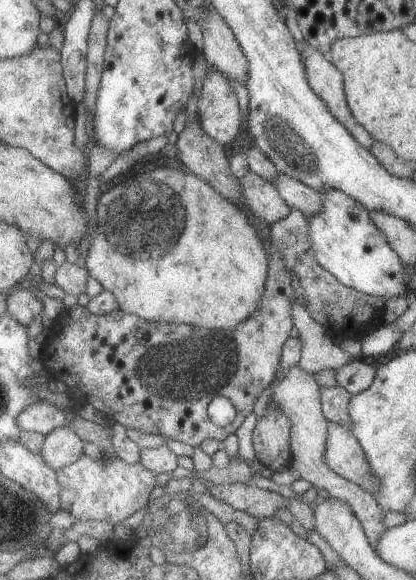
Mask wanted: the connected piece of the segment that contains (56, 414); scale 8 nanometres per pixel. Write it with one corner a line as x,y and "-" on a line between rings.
37,403
21,413
18,423
25,431
50,435
54,430
70,424
63,408
53,403

